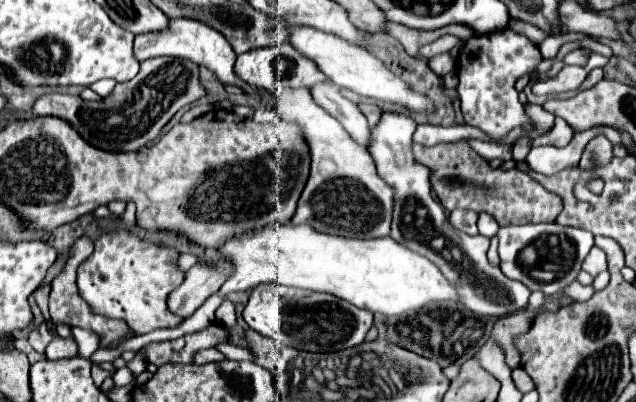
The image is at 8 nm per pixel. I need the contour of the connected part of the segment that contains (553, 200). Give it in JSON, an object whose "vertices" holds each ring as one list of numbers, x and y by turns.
{"vertices":[[467,140,439,144,431,148,413,143,413,154,417,162,425,164,431,170,431,188,447,210,469,208,475,212,487,212,497,220,499,226,555,222,563,210,561,198,537,184,537,180,533,180,527,172,519,168,491,168,489,160,479,156]]}

